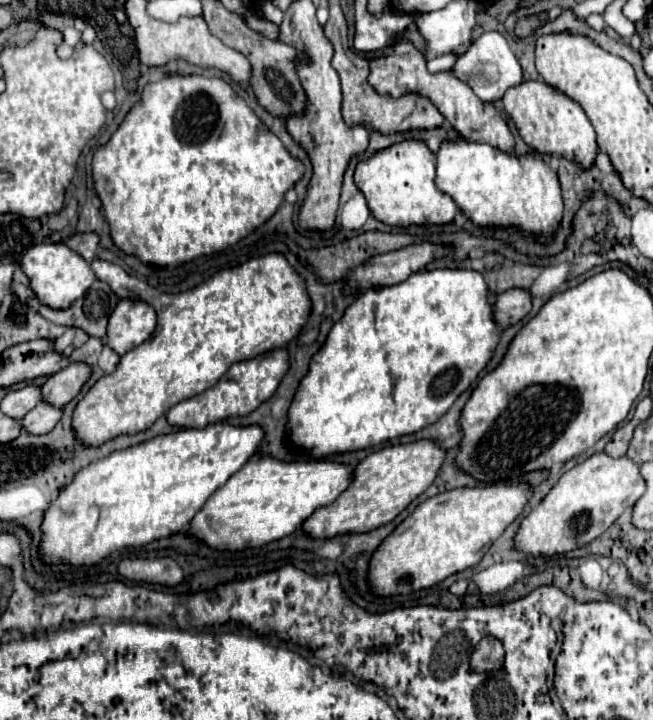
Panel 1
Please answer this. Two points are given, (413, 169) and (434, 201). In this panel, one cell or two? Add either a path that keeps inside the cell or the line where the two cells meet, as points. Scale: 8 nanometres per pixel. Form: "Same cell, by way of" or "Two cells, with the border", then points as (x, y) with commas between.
Same cell, by way of (418, 192)

